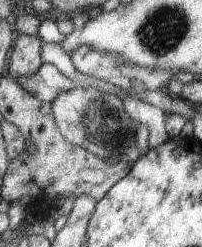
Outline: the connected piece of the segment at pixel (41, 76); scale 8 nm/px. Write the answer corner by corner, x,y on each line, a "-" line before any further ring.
43,64
43,67
31,77
19,77
18,82
44,102
53,103
62,93
77,88
71,78
67,78
57,66

